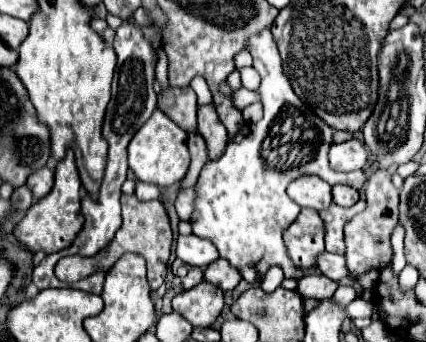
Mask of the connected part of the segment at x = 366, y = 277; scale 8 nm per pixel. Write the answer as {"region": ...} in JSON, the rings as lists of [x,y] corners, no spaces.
{"region":[[[371,269],[371,271],[363,273],[361,277],[357,277],[357,279],[355,279],[355,283],[359,283],[363,289],[375,287],[375,285],[377,285],[377,281],[379,281],[379,271],[375,271],[375,269]]]}

